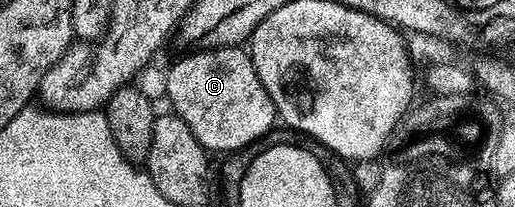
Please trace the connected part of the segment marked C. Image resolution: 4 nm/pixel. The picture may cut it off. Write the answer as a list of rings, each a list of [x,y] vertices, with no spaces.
[[[245,47],[203,48],[191,53],[191,56],[176,61],[167,70],[166,96],[174,107],[171,108],[173,115],[179,116],[186,123],[188,130],[192,130],[192,134],[201,142],[203,148],[211,153],[233,154],[246,149],[249,144],[259,140],[275,127],[274,103],[268,90],[264,90],[264,82],[260,82],[256,66],[252,66],[252,58]]]

